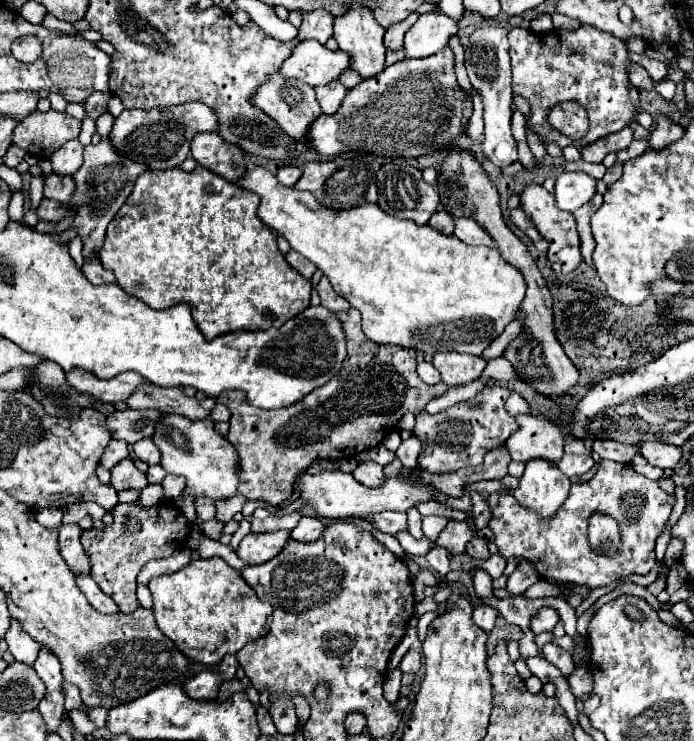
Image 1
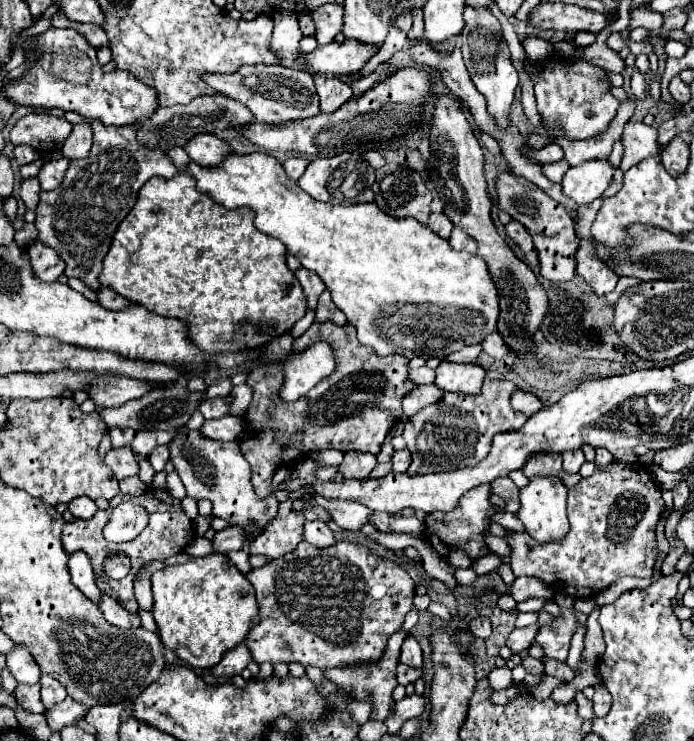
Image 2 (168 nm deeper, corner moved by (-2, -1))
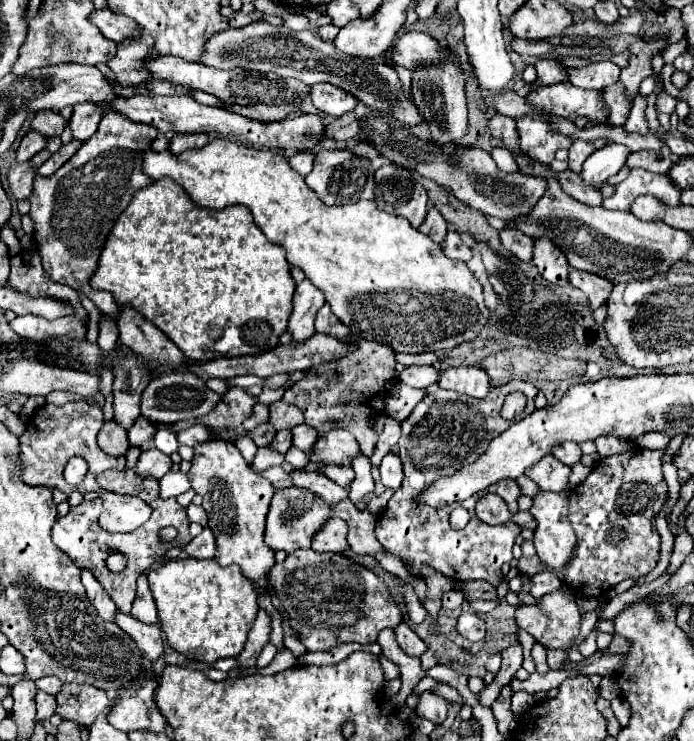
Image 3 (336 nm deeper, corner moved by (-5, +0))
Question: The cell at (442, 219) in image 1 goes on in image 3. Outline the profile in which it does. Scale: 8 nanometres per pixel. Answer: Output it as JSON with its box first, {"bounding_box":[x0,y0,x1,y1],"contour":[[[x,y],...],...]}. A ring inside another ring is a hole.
{"bounding_box":[418,207,448,243],"contour":[[[432,207],[432,209],[428,211],[428,215],[426,215],[426,219],[424,219],[424,225],[420,225],[418,231],[424,233],[424,235],[428,235],[434,243],[442,243],[444,237],[446,237],[448,227],[446,227],[444,217]]]}

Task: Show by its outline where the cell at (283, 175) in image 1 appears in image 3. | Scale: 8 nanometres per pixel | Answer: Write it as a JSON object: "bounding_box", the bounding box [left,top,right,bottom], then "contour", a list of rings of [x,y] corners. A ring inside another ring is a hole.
{"bounding_box":[288,151,314,175],"contour":[[[302,151],[302,153],[292,155],[288,161],[290,161],[292,169],[296,169],[300,175],[308,175],[308,173],[310,173],[310,169],[312,169],[314,155],[312,155],[312,153],[308,153],[308,151]]]}

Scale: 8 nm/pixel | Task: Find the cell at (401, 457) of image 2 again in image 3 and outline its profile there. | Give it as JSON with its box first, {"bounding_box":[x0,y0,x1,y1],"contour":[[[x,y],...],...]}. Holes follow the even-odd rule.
{"bounding_box":[380,455,402,491],"contour":[[[386,455],[382,459],[382,465],[380,465],[380,481],[386,489],[392,489],[396,491],[400,485],[402,485],[402,465],[400,465],[400,457],[398,455]]]}

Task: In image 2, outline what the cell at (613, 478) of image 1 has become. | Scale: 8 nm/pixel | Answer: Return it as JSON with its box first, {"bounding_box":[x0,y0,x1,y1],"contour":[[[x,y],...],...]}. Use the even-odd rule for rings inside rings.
{"bounding_box":[505,462,665,598],"contour":[[[613,462],[607,466],[607,470],[597,468],[593,476],[581,478],[573,488],[569,488],[567,516],[569,516],[571,528],[565,538],[539,544],[527,532],[507,530],[505,542],[511,548],[509,566],[515,576],[535,576],[545,584],[549,584],[555,592],[569,594],[573,598],[591,598],[597,592],[603,592],[605,588],[609,588],[609,584],[613,584],[623,576],[649,578],[653,574],[653,564],[657,560],[655,526],[663,510],[665,510],[665,502],[661,498],[661,488],[651,478],[645,466]]]}

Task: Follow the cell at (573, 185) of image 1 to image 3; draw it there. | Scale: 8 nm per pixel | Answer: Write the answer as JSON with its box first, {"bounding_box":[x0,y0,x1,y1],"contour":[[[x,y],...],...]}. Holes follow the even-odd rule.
{"bounding_box":[580,143,630,185],"contour":[[[608,143],[606,147],[594,151],[586,161],[584,161],[584,169],[580,173],[580,177],[584,179],[584,183],[588,185],[596,185],[596,183],[604,183],[608,177],[616,175],[626,159],[630,155],[630,149],[626,145],[618,145],[618,143]]]}

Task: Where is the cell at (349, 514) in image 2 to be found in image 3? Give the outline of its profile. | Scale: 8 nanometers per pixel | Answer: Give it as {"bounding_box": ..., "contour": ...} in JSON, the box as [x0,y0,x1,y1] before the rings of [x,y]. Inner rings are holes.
{"bounding_box":[290,469,348,505],"contour":[[[294,469],[290,473],[292,485],[294,487],[306,487],[310,491],[314,491],[316,495],[320,495],[324,501],[330,501],[332,505],[346,499],[348,491],[340,485],[336,485],[334,481],[330,481],[326,475],[318,473],[318,471],[304,471],[304,469]]]}

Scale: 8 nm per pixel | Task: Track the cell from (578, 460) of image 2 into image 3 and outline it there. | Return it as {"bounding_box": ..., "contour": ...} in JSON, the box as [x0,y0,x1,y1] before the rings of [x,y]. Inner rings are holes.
{"bounding_box":[552,441,582,465],"contour":[[[562,441],[562,443],[556,443],[556,445],[552,447],[552,455],[554,455],[558,461],[562,461],[564,465],[574,465],[574,463],[580,461],[582,451],[580,451],[578,443]]]}

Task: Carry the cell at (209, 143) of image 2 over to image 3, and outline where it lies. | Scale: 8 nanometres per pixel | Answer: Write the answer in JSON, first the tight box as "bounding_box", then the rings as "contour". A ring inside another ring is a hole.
{"bounding_box":[168,133,208,155],"contour":[[[200,133],[200,135],[174,135],[168,143],[168,149],[178,155],[186,149],[200,149],[206,143],[208,143],[208,137],[204,133]]]}

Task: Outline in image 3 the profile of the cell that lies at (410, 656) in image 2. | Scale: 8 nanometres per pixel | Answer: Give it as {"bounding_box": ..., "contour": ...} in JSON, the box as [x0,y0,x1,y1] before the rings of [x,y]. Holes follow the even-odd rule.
{"bounding_box":[394,623,426,657],"contour":[[[406,623],[396,625],[396,627],[394,627],[394,633],[396,633],[398,645],[402,647],[402,651],[404,651],[406,655],[420,657],[420,655],[426,651],[426,643],[424,643]]]}

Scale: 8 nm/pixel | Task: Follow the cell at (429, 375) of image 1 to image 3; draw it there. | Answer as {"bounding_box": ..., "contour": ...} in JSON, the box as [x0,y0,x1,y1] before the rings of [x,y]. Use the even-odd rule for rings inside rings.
{"bounding_box":[398,365,438,389],"contour":[[[410,365],[398,375],[398,379],[414,389],[426,389],[438,381],[438,371],[432,365]]]}

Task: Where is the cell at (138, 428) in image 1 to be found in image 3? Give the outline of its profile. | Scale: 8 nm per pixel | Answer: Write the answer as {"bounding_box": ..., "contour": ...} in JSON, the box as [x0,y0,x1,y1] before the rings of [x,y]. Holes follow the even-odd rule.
{"bounding_box":[142,371,220,423],"contour":[[[162,371],[150,385],[144,389],[142,397],[142,415],[148,421],[160,421],[160,423],[178,423],[182,419],[198,419],[206,413],[210,413],[216,403],[220,401],[220,395],[208,389],[206,379],[190,373],[190,371]]]}

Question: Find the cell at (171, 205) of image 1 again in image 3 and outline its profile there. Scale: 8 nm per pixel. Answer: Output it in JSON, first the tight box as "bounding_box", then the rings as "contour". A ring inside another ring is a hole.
{"bounding_box":[90,177,296,361],"contour":[[[162,177],[150,187],[134,193],[130,205],[120,213],[108,233],[98,259],[98,269],[90,279],[90,287],[110,291],[120,307],[130,307],[146,321],[152,321],[190,361],[220,357],[214,351],[210,333],[224,333],[226,327],[238,327],[242,337],[242,347],[230,351],[226,357],[260,355],[274,349],[278,345],[278,337],[286,331],[296,289],[284,249],[266,241],[248,207],[234,205],[224,211],[198,209],[182,187],[174,185],[168,177]],[[192,215],[198,215],[200,219],[208,217],[212,223],[206,229],[198,229]]]}

